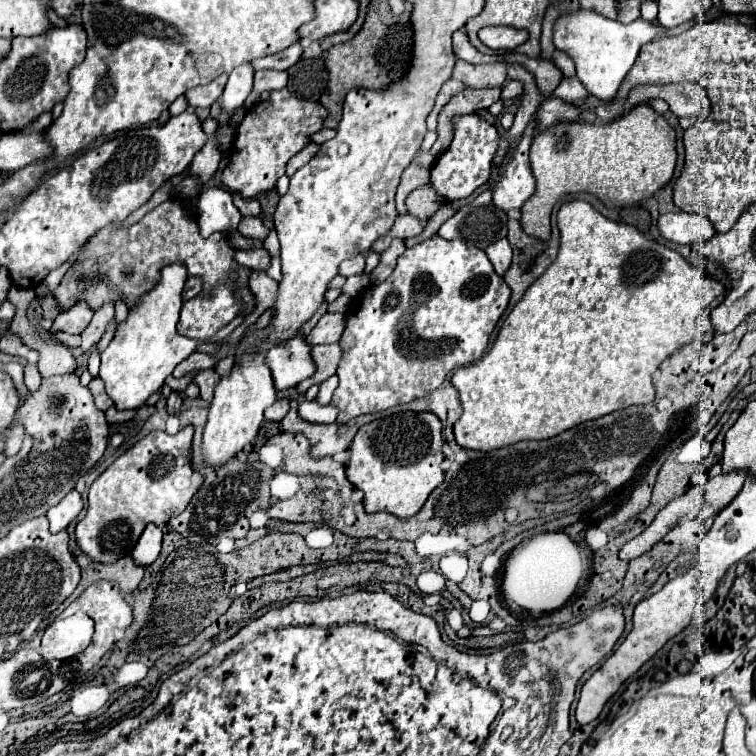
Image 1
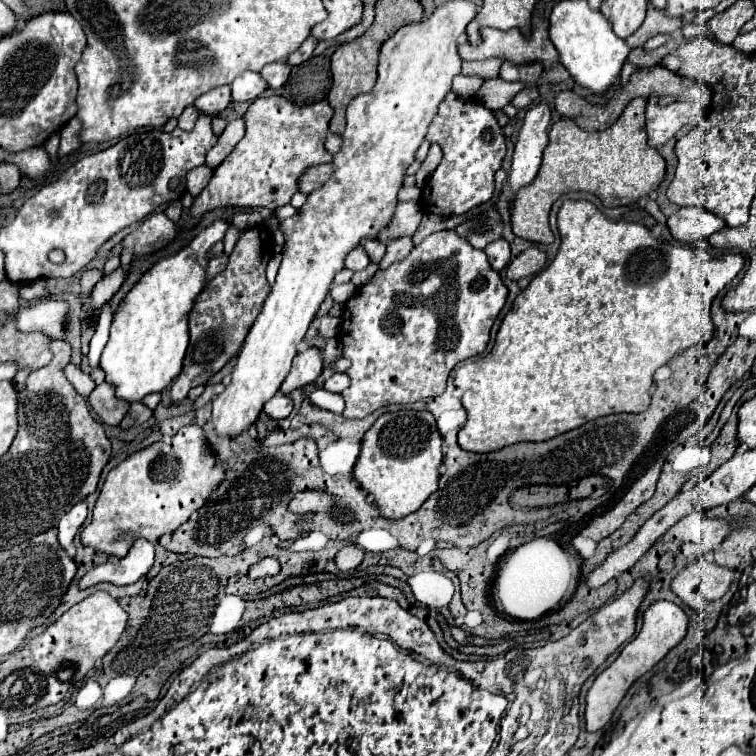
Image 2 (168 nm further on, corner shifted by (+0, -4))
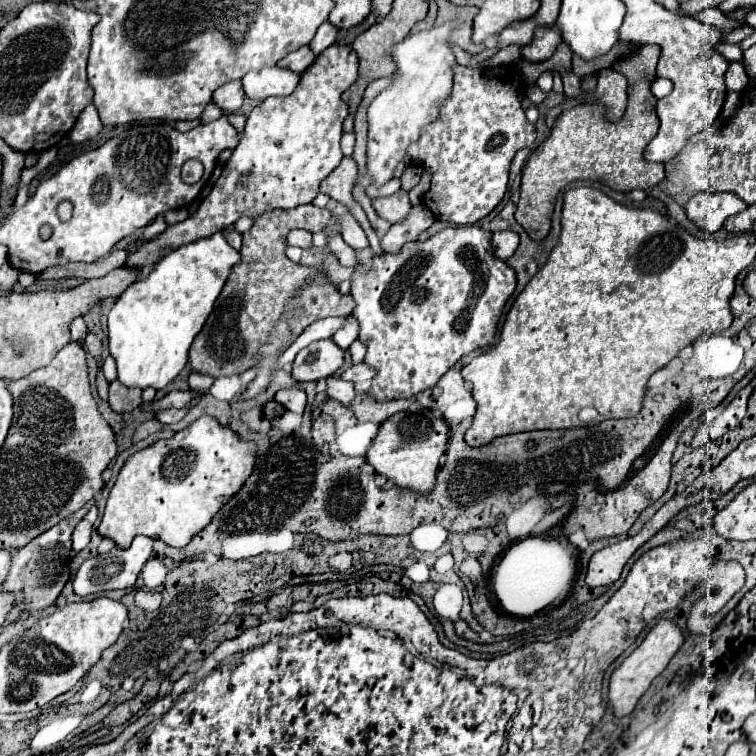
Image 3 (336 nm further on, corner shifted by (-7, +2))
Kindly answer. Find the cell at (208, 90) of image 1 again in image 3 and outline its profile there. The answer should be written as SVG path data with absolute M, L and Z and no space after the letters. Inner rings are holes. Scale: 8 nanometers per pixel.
M234 80L234 82L228 82L224 86L220 86L214 96L212 96L212 102L222 108L224 112L236 112L240 106L242 106L242 98L244 98L244 90L242 90L242 82L240 80Z

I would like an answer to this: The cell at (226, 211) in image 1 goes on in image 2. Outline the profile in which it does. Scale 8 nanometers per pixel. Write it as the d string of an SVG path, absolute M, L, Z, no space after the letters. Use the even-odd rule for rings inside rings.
M215 220L177 254L163 256L141 276L117 306L109 340L101 354L101 368L107 376L105 380L115 386L117 398L139 402L151 392L165 390L181 372L183 356L189 346L189 312L193 310L197 296L207 286L205 270L209 264L209 248L223 240L227 228L227 222Z

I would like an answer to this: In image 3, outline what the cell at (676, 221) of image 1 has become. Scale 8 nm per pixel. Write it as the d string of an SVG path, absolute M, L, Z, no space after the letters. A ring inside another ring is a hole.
M700 192L684 204L686 216L706 232L720 230L728 216L734 216L744 208L746 204L734 194L708 194L708 192Z

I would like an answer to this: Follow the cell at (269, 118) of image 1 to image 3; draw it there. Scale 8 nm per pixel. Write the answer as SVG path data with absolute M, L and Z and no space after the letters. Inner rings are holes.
M332 44L328 50L324 50L316 62L302 74L298 88L284 98L266 98L260 102L246 120L244 134L240 134L240 144L234 148L232 158L224 164L222 174L210 194L202 200L198 210L190 214L186 220L168 226L162 234L158 234L154 240L144 242L136 252L132 252L126 260L126 268L138 270L144 266L154 266L166 252L184 246L196 238L206 238L208 234L220 232L224 226L232 226L242 216L258 216L266 210L274 208L292 208L300 204L308 204L316 198L318 186L322 178L326 178L344 158L340 150L340 136L342 136L342 122L348 116L348 106L340 100L340 94L350 86L358 76L358 58L356 52L352 52L350 46Z

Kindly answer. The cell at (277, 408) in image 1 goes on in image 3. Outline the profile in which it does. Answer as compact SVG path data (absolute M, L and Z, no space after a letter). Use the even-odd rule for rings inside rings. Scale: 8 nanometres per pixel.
M286 388L286 390L278 390L274 400L278 404L282 404L286 410L290 412L296 412L296 414L302 414L304 412L304 406L306 406L306 394L304 390L300 388Z

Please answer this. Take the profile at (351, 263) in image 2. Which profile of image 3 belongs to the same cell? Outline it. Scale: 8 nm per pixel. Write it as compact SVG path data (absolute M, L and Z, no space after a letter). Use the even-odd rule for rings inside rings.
M336 204L336 208L332 212L340 214L344 218L344 234L342 234L344 242L348 246L352 246L354 250L364 250L368 246L368 238L366 238L364 230L360 228L360 224L348 214L348 210L344 210L342 204Z

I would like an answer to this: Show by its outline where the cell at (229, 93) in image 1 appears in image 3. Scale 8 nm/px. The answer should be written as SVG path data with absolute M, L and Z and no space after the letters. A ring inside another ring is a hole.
M262 68L252 70L242 78L244 92L248 98L264 100L268 96L288 96L298 86L300 76L284 68Z

